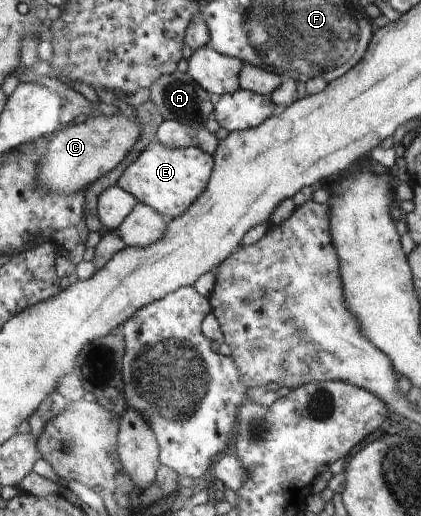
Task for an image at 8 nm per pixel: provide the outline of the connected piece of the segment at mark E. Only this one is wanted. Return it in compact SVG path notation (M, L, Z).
M154 141L125 169L117 185L130 192L138 203L153 207L167 221L172 221L198 199L210 179L213 167L213 155L199 147L176 149Z

